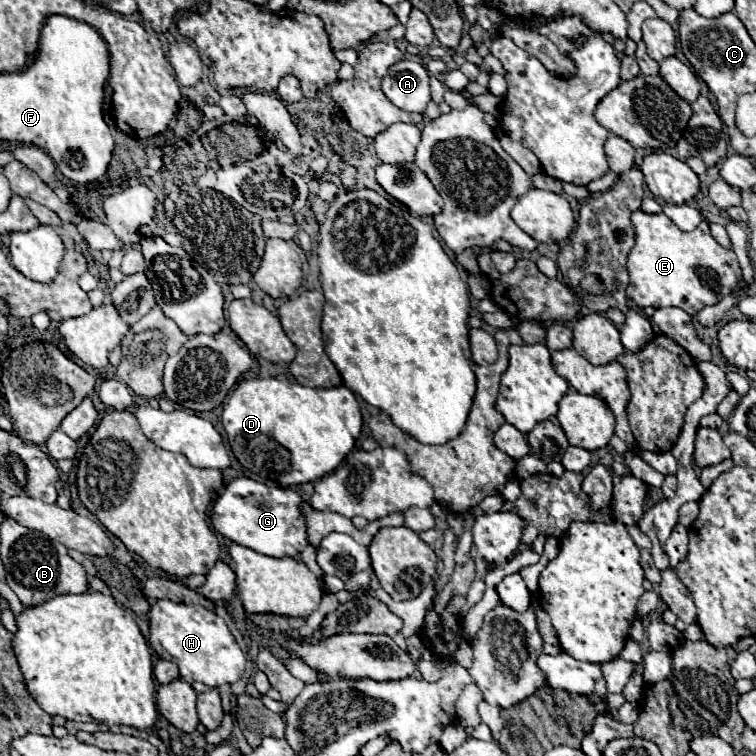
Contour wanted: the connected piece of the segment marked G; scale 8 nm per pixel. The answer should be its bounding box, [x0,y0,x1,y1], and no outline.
[210,478,308,558]

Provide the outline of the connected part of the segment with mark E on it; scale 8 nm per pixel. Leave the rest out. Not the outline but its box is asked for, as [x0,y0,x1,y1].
[628,210,742,316]

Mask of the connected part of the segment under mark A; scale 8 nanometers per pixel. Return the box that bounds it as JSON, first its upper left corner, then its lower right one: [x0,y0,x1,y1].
[382,60,430,114]

